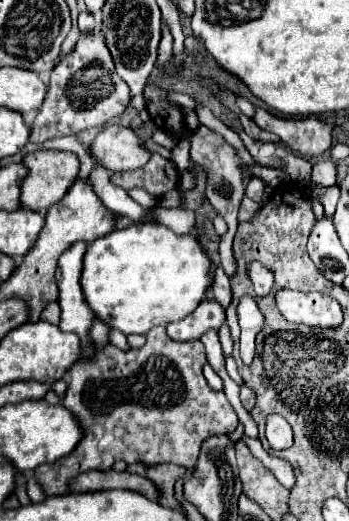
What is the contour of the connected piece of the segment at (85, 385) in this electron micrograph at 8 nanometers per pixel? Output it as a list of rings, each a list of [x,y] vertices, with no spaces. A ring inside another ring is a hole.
[[[153,327],[147,333],[147,341],[141,349],[121,351],[115,345],[107,345],[91,359],[77,361],[73,365],[73,373],[69,369],[69,387],[65,391],[63,405],[77,417],[79,425],[83,427],[83,439],[67,457],[61,457],[53,465],[47,463],[47,469],[35,469],[35,477],[41,483],[45,495],[63,495],[67,493],[67,483],[71,477],[91,469],[111,469],[111,465],[119,459],[125,463],[141,461],[145,465],[175,463],[187,467],[187,471],[193,471],[203,441],[217,433],[233,433],[239,423],[237,413],[233,411],[225,393],[213,391],[207,385],[201,373],[203,363],[205,347],[199,339],[177,343],[167,335],[165,327]]]

